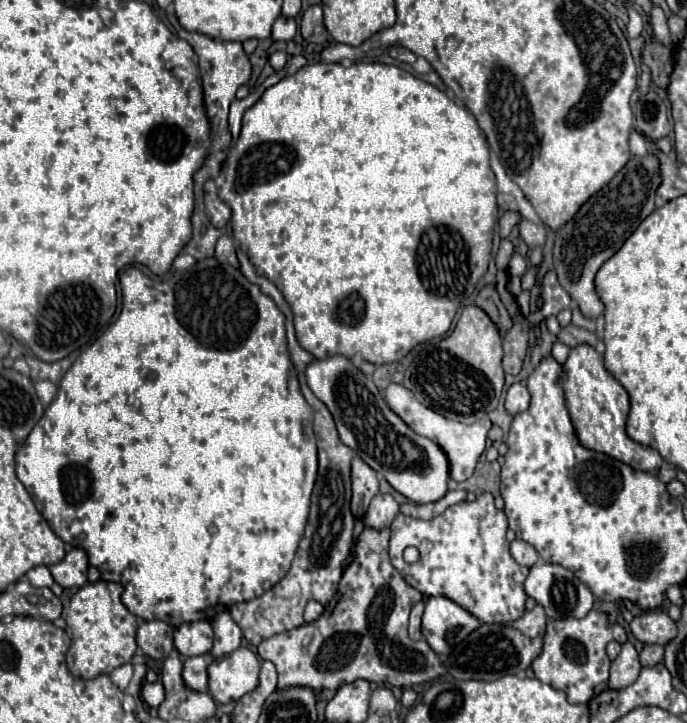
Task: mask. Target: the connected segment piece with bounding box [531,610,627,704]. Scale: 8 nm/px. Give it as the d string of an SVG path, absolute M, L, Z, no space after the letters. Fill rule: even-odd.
M591 610L583 618L565 618L549 622L543 652L531 664L533 672L541 682L551 684L557 690L563 690L571 704L587 704L595 696L595 686L607 682L609 678L611 660L605 648L611 640L625 642L627 634L617 624L607 626L607 616L595 610Z

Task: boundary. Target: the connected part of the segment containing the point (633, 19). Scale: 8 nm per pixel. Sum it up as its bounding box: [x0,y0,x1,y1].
[627,10,646,38]

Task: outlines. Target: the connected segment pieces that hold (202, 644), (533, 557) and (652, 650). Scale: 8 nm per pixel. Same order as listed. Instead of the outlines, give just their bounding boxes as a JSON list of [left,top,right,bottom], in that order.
[[175,620,213,656],[509,540,539,566],[639,644,663,666]]

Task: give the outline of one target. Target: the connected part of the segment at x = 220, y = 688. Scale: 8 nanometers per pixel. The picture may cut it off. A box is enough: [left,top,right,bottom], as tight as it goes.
[207,648,261,704]

